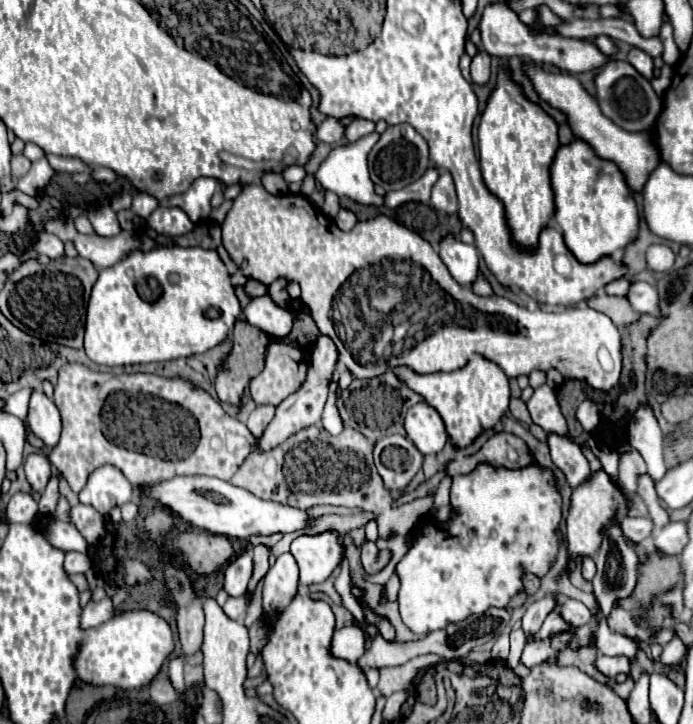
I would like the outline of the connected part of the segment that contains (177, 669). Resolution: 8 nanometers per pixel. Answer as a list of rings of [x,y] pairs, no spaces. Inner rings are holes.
[[[182,656],[172,658],[170,664],[168,664],[168,670],[170,670],[170,680],[172,680],[174,688],[178,692],[184,692],[186,690],[186,684],[184,684],[184,658]]]

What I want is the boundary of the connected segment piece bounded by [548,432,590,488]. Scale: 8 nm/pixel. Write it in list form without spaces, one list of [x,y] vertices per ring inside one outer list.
[[[548,432],[548,446],[554,464],[566,474],[566,480],[572,488],[576,488],[590,474],[590,464],[582,452],[582,448],[566,436]]]

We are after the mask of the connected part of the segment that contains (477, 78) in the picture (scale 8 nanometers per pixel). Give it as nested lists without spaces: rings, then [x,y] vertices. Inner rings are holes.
[[[478,50],[478,54],[472,58],[470,64],[470,72],[472,72],[472,80],[476,84],[486,84],[490,80],[490,54]]]

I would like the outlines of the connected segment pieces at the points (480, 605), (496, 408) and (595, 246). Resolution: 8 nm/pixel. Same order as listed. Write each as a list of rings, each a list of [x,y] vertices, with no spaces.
[[[530,452],[532,464],[510,470],[506,466],[490,466],[480,462],[470,474],[454,476],[450,488],[452,516],[440,522],[432,516],[420,520],[418,528],[410,536],[410,548],[396,564],[400,578],[400,616],[414,634],[428,634],[442,630],[448,624],[466,620],[472,614],[484,614],[484,610],[496,606],[506,608],[508,602],[524,590],[522,576],[532,572],[544,578],[550,566],[556,562],[560,540],[558,528],[562,522],[562,492],[556,476],[550,468],[544,468],[534,452]]]
[[[472,354],[468,358],[468,364],[454,372],[418,374],[408,366],[396,366],[394,374],[402,384],[406,384],[416,394],[420,394],[430,406],[438,410],[452,442],[460,448],[468,446],[484,428],[492,428],[508,410],[508,400],[510,400],[508,376],[492,360],[480,354]]]
[[[576,138],[570,144],[562,144],[554,156],[554,162],[550,166],[552,176],[552,190],[554,190],[554,206],[556,206],[556,222],[564,234],[566,246],[570,252],[584,264],[596,262],[602,256],[616,254],[618,250],[626,248],[630,240],[638,234],[638,206],[632,198],[632,190],[624,180],[622,170],[604,158],[600,158],[588,142]]]

